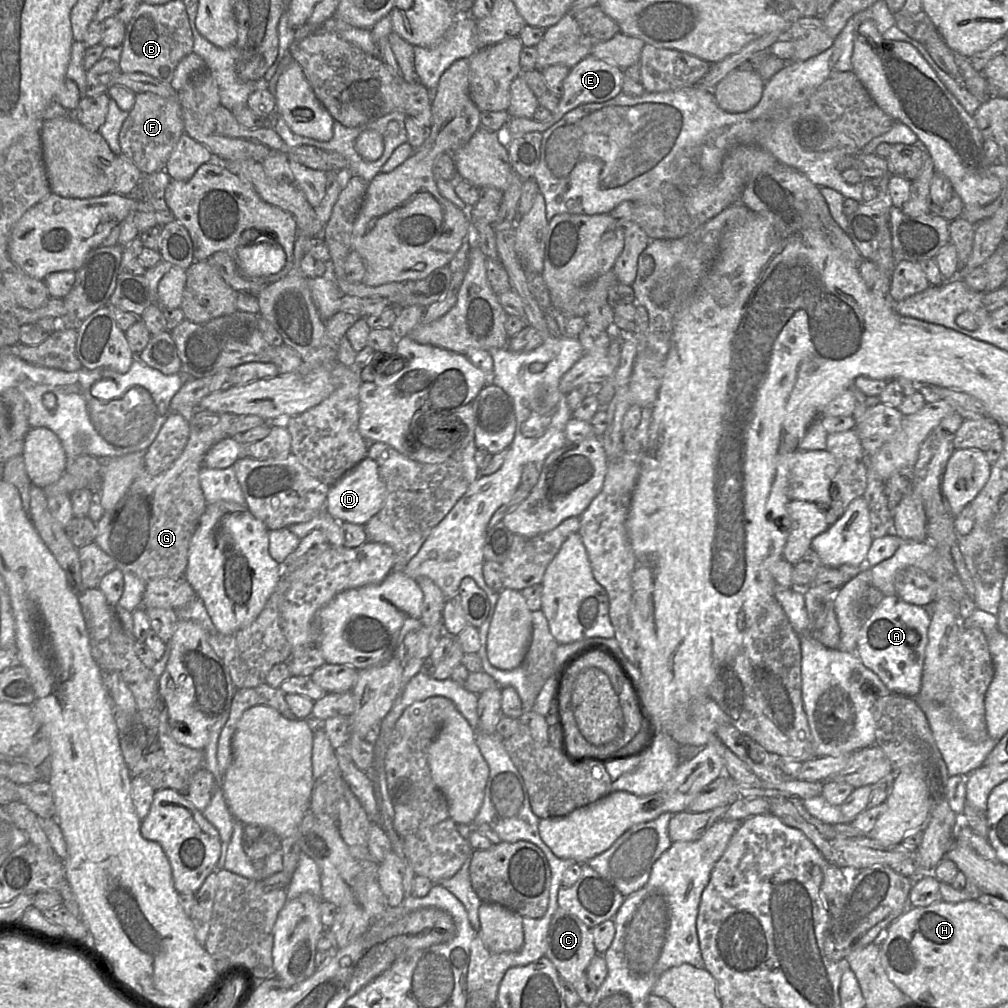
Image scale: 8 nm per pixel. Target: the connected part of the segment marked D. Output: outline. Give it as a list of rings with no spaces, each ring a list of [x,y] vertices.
[[[366,457],[350,469],[334,485],[330,486],[325,512],[338,522],[349,522],[363,526],[382,508],[385,495],[386,488],[379,475],[378,464]]]

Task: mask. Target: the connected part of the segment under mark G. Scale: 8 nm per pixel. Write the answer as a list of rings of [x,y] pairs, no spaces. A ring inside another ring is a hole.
[[[195,410],[189,416],[187,444],[178,458],[155,476],[143,469],[116,506],[98,520],[94,542],[114,560],[117,569],[136,575],[145,584],[154,578],[184,576],[190,541],[207,506],[199,483],[205,454],[217,442],[264,423],[254,415]]]

